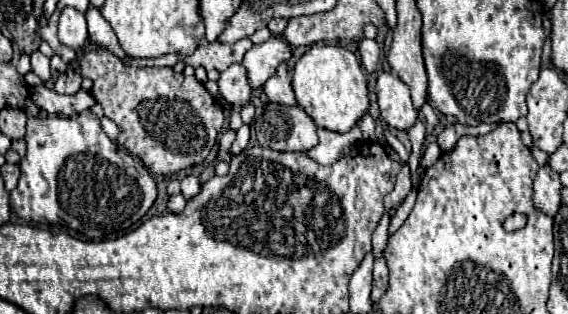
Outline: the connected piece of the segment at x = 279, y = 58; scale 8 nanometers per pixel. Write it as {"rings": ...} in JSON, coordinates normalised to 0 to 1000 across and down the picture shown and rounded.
{"rings":[[[477,118],[467,137],[445,143],[428,188],[435,220],[435,245],[445,283],[460,277],[491,213],[491,201],[509,194],[516,182],[516,143],[502,118]]]}

